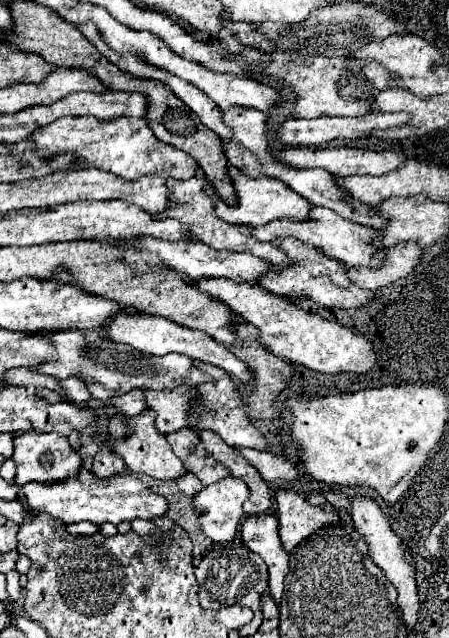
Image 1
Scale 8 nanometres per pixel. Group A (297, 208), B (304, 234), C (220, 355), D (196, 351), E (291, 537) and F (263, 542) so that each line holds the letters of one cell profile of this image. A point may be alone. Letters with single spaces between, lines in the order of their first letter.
A
B
C D
E
F

